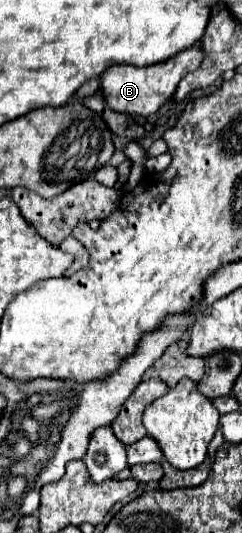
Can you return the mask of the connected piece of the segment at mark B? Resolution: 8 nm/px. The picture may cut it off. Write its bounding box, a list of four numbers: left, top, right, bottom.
[102,44,204,116]

